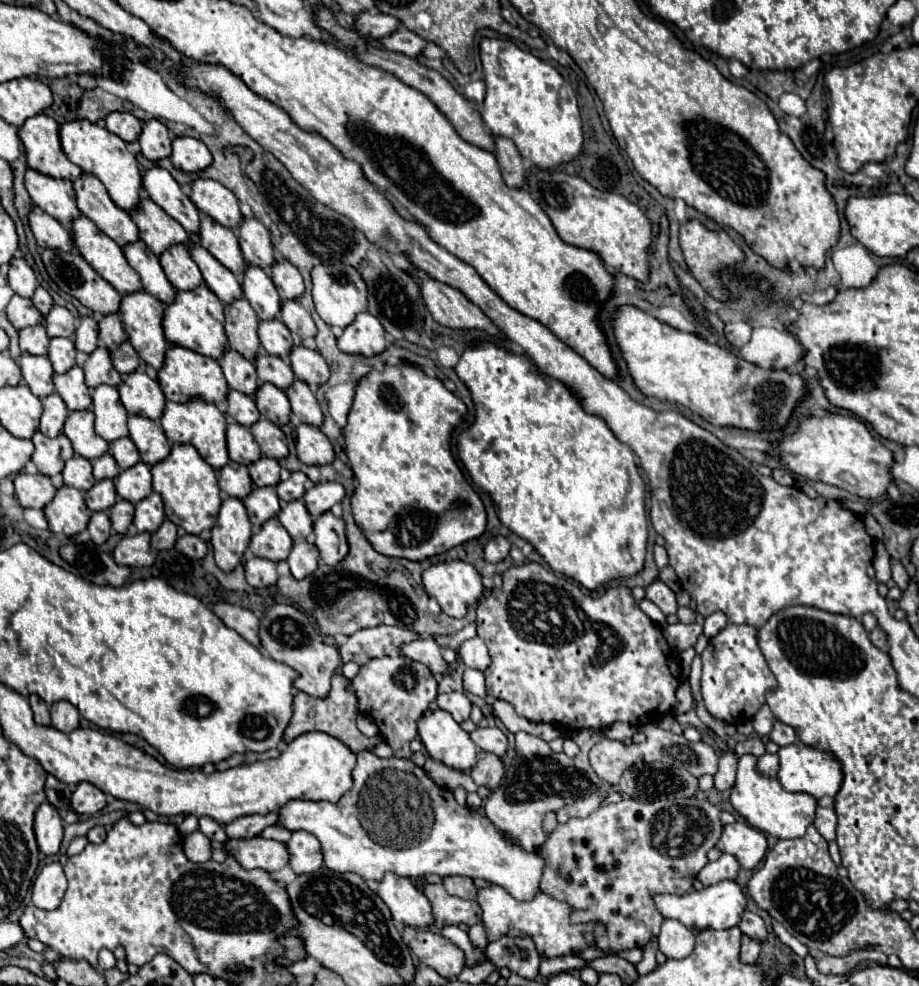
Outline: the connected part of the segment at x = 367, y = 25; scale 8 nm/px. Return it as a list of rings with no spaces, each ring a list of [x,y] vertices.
[[[369,12],[359,14],[355,24],[357,24],[357,30],[361,34],[373,36],[373,38],[391,36],[399,28],[399,20],[395,16],[389,16],[389,14],[369,14]]]

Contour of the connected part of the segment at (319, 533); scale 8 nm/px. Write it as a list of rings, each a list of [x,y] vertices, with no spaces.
[[[325,512],[315,518],[313,532],[315,532],[315,546],[321,554],[321,560],[329,566],[335,566],[347,554],[347,540],[343,530],[343,520],[335,518],[331,512]]]

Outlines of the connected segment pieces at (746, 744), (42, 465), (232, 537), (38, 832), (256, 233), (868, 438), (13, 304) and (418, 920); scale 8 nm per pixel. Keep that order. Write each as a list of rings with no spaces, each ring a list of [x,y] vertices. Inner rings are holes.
[[[753,734],[749,738],[745,738],[743,742],[739,742],[735,746],[735,752],[737,756],[743,756],[743,754],[755,754],[755,756],[763,756],[765,754],[765,742],[761,736]]]
[[[35,432],[31,440],[35,444],[35,452],[31,460],[39,468],[39,472],[45,476],[59,474],[63,470],[63,464],[75,454],[65,434],[49,438],[49,436],[43,436],[41,432]]]
[[[233,496],[225,498],[215,524],[217,528],[211,528],[215,562],[223,572],[231,572],[241,562],[241,556],[247,550],[247,540],[251,538],[251,522],[247,520],[243,502]]]
[[[43,802],[35,814],[35,836],[43,854],[51,856],[59,852],[63,840],[63,820],[59,810],[49,802]]]
[[[243,216],[239,224],[239,246],[241,246],[243,258],[249,264],[259,264],[261,268],[269,268],[275,262],[269,230],[255,216],[251,218]]]
[[[837,414],[825,418],[807,418],[801,422],[797,434],[777,442],[771,454],[777,456],[795,474],[843,488],[863,500],[881,498],[887,494],[887,488],[893,486],[893,452],[871,436],[865,422],[851,416]]]
[[[15,294],[11,298],[11,302],[7,304],[7,318],[17,330],[21,330],[25,326],[37,324],[41,314],[37,312],[37,308],[33,306],[33,302],[29,298],[21,298],[21,296]]]
[[[387,872],[383,880],[379,880],[377,894],[391,910],[393,920],[399,920],[411,928],[425,928],[433,924],[429,900],[413,886],[409,878]]]

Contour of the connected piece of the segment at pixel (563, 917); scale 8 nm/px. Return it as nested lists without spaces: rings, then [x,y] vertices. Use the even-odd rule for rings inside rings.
[[[491,886],[485,890],[479,890],[477,902],[483,910],[483,924],[487,928],[489,940],[497,940],[503,934],[511,936],[533,936],[537,950],[545,956],[569,956],[573,952],[583,952],[595,944],[595,928],[599,926],[597,920],[593,922],[581,922],[571,924],[571,912],[573,908],[565,902],[559,902],[551,898],[549,894],[539,894],[531,902],[519,902],[509,892],[505,892],[499,886]]]

